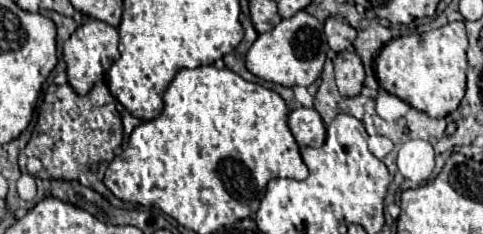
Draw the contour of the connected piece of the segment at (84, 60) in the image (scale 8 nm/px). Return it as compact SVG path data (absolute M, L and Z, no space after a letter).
M91 20L87 24L79 26L71 38L63 46L63 60L67 64L67 80L79 94L87 94L91 86L103 78L103 71L109 70L109 66L119 58L119 36L117 28L101 22L101 20Z

